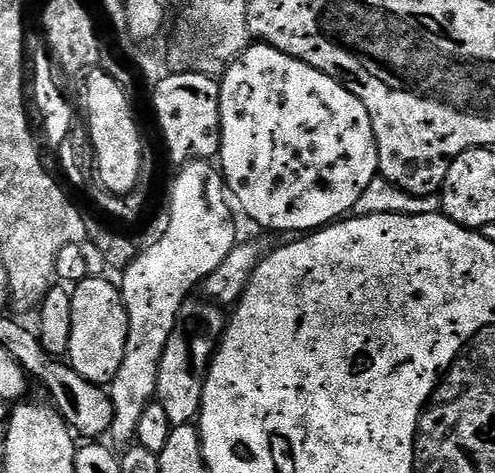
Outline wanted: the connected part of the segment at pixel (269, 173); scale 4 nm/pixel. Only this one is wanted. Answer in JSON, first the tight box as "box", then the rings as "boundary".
{"box":[218,44,380,234],"boundary":[[[250,44],[243,50],[237,58],[233,58],[231,62],[223,67],[224,78],[219,79],[220,84],[220,153],[218,155],[218,169],[223,177],[224,185],[227,193],[236,197],[235,205],[244,209],[244,214],[252,222],[257,222],[264,230],[281,230],[282,233],[288,234],[291,230],[300,230],[296,232],[311,232],[313,230],[321,230],[323,226],[330,226],[333,222],[343,219],[345,216],[352,214],[354,204],[358,204],[358,196],[362,196],[362,192],[366,192],[366,187],[370,184],[370,180],[374,180],[380,173],[380,161],[378,160],[378,144],[374,136],[374,128],[370,124],[370,116],[366,112],[366,108],[362,104],[362,100],[358,100],[345,88],[342,84],[338,84],[330,76],[326,76],[322,72],[318,72],[318,68],[310,68],[310,64],[306,64],[302,60],[298,60],[294,56],[286,56],[286,52],[278,52],[278,48],[273,46],[265,46],[263,44]]]}

